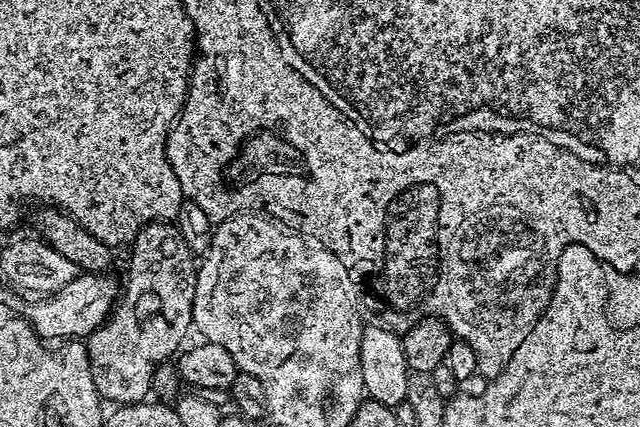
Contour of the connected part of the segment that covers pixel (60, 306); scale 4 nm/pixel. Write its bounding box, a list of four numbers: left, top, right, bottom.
[22,272,118,339]

